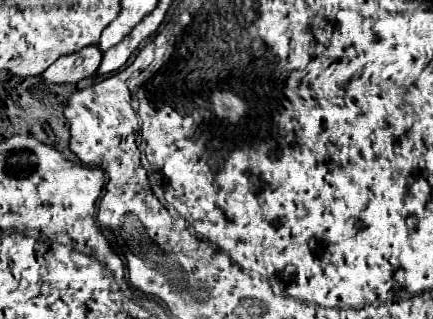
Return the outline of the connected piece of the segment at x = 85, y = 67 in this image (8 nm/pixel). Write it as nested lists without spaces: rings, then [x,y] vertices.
[[[97,44],[85,46],[79,52],[73,52],[73,54],[67,54],[67,56],[61,56],[59,60],[55,60],[55,64],[51,64],[43,72],[43,78],[53,84],[79,82],[81,78],[95,74],[95,70],[99,68],[101,56],[103,54]]]

